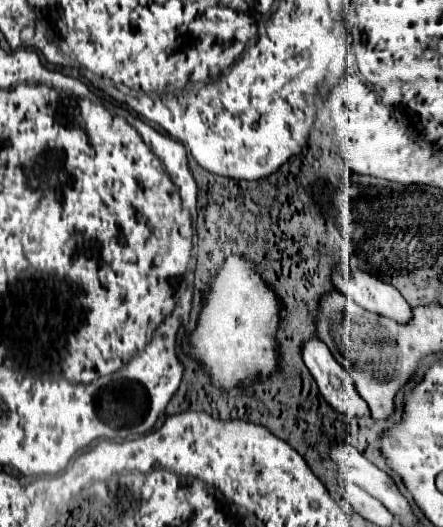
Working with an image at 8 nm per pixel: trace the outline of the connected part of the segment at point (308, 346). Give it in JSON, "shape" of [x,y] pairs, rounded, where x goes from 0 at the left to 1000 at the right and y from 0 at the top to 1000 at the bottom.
{"shape":[[[702,641],[684,657],[684,687],[698,698],[702,713],[716,725],[725,751],[752,770],[752,778],[788,789],[788,793],[833,793],[833,770],[810,751],[788,706],[752,679],[743,660]]]}

